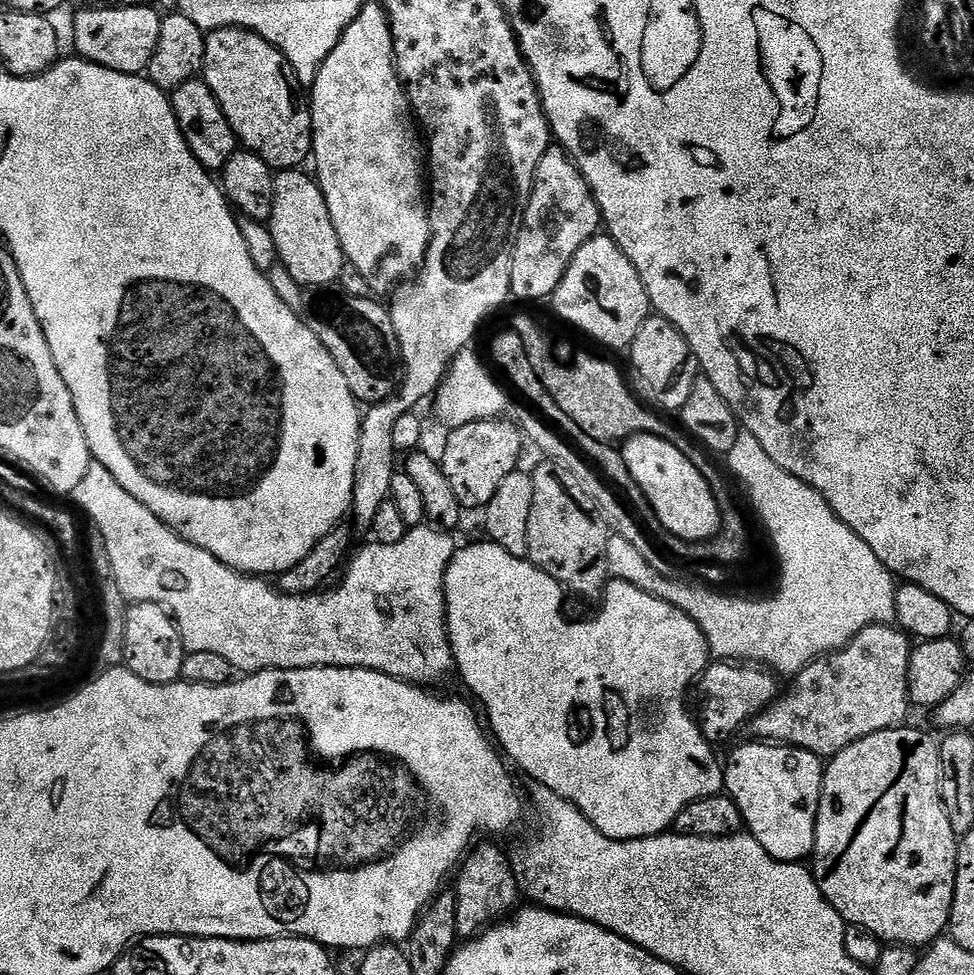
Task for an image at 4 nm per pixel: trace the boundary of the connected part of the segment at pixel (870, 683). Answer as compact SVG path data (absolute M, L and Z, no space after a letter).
M875 624L874 626L866 626L866 630L858 633L846 647L835 652L829 652L826 656L819 656L817 660L812 660L808 665L796 673L792 684L787 685L786 691L777 696L773 704L769 708L763 708L757 716L753 716L746 725L746 732L749 732L751 739L756 742L771 742L774 744L786 744L789 748L801 748L810 754L821 758L831 758L837 756L842 750L846 750L846 746L850 746L854 742L858 742L862 738L866 738L870 734L878 734L887 728L898 728L905 723L904 720L908 716L908 708L910 709L910 701L908 698L908 671L910 670L910 654L914 647L913 641L907 632L892 624Z

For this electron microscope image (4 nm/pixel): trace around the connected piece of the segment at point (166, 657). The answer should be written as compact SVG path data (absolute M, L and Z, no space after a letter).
M154 602L133 603L126 614L123 667L151 684L175 684L182 674L186 649L172 613Z

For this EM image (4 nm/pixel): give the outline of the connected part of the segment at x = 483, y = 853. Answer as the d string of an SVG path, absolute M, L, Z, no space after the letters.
M479 844L465 855L454 876L458 918L456 935L460 938L479 936L485 928L507 917L517 907L516 899L522 896L509 853L504 853L496 844Z

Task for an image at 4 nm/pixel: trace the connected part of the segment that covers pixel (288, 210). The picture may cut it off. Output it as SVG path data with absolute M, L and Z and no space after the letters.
M280 170L275 177L270 227L279 263L282 268L284 264L294 283L301 284L301 289L324 290L335 285L346 261L320 185L304 170Z

